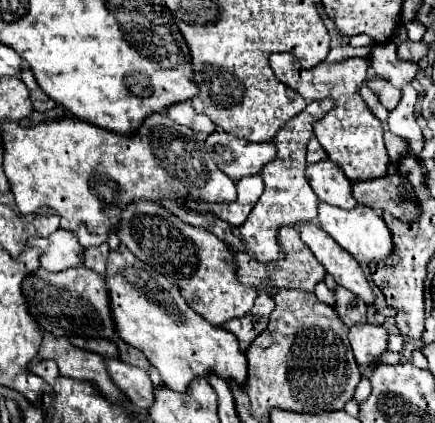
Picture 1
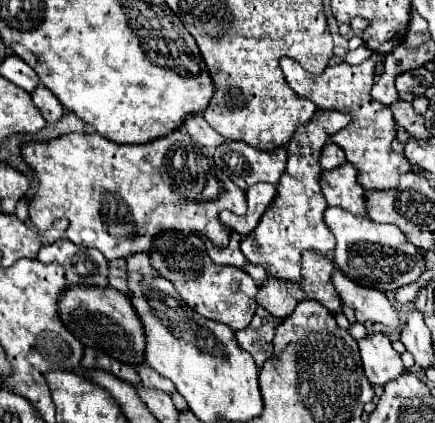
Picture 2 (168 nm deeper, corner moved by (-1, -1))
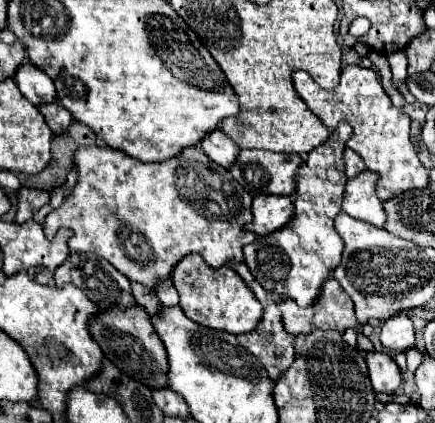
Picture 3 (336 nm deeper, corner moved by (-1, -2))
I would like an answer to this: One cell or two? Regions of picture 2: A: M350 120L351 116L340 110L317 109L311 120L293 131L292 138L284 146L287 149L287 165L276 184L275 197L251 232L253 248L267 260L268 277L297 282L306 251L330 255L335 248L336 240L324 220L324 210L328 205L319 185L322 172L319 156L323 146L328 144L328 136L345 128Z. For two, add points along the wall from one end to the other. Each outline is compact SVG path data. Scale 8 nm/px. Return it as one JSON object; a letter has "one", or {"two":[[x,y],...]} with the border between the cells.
{"A":"one"}

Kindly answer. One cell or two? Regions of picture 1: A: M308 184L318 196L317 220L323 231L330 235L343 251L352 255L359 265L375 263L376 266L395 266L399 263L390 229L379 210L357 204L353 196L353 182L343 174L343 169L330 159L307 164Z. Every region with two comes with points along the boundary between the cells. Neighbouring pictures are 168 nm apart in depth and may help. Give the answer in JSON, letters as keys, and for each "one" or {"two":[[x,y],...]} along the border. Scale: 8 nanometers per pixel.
{"A":{"two":[[319,202],[327,202],[346,209],[352,208],[357,204]]}}

